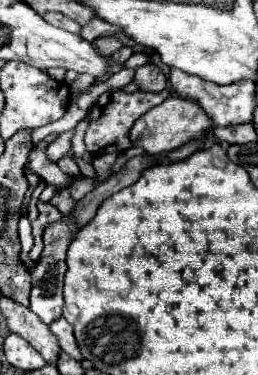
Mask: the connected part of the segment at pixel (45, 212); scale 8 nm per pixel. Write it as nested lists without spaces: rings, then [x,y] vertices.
[[[38,202],[38,218],[32,222],[32,234],[34,234],[34,248],[30,250],[30,258],[36,262],[38,258],[40,258],[40,254],[42,254],[42,246],[44,246],[44,242],[42,242],[42,230],[46,230],[46,226],[50,224],[50,222],[58,222],[58,218],[62,218],[62,214],[54,208],[54,206],[50,206],[48,202]]]

